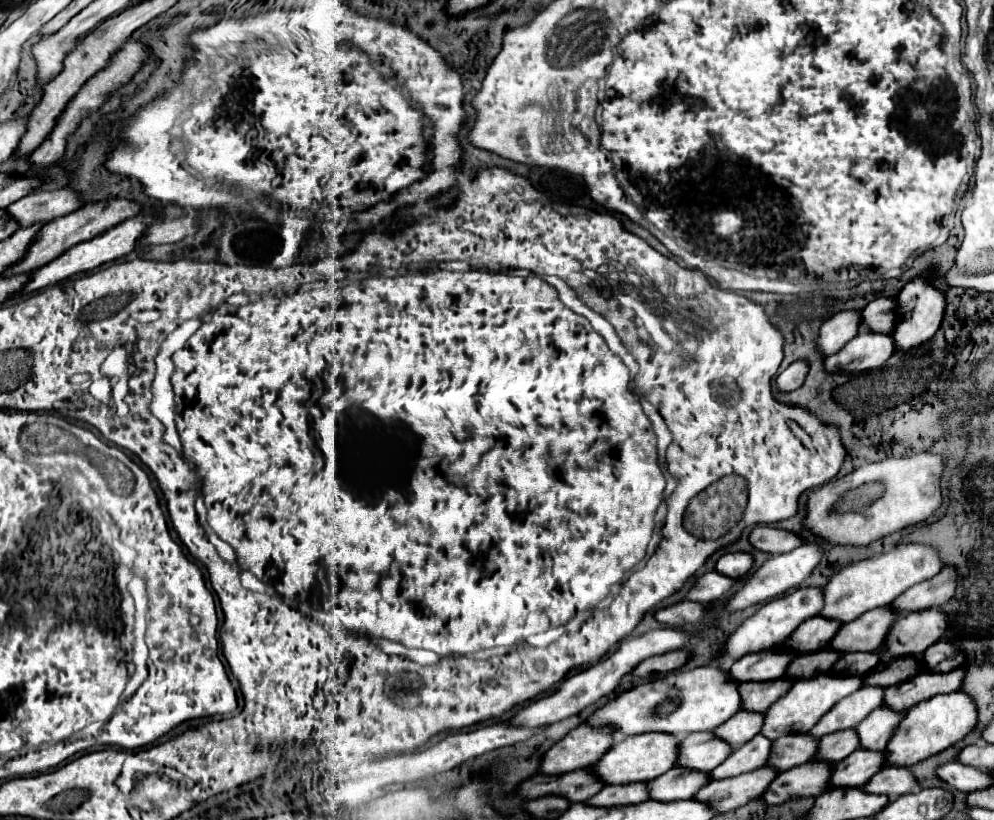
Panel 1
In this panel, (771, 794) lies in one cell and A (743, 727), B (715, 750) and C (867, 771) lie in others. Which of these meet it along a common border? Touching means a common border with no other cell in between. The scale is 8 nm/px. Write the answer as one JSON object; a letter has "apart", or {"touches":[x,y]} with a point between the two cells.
{"A":"apart","B":"apart","C":{"touches":[830,776]}}

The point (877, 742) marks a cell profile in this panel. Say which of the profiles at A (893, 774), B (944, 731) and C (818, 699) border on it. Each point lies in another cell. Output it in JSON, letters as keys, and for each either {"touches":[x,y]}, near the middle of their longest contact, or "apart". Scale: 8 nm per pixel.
{"A":"apart","B":{"touches":[893,731]},"C":"apart"}

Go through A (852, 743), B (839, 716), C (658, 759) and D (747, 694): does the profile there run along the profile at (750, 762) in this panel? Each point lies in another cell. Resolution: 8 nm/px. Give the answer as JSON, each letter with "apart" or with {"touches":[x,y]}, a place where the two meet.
{"A":"apart","B":"apart","C":"apart","D":"apart"}

